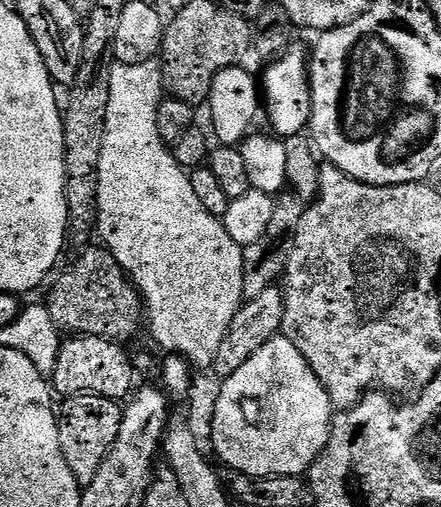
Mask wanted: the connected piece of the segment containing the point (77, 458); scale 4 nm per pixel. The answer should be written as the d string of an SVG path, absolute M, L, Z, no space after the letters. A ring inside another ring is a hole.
M70 396L58 408L58 438L62 442L62 458L66 458L66 466L74 474L81 486L94 482L98 470L102 470L102 462L106 462L106 454L114 446L118 438L118 430L122 426L125 409L115 400L105 396Z

